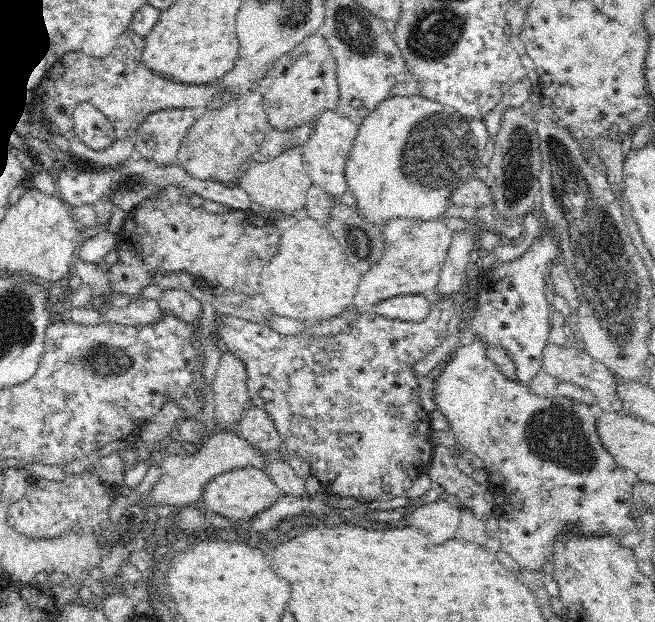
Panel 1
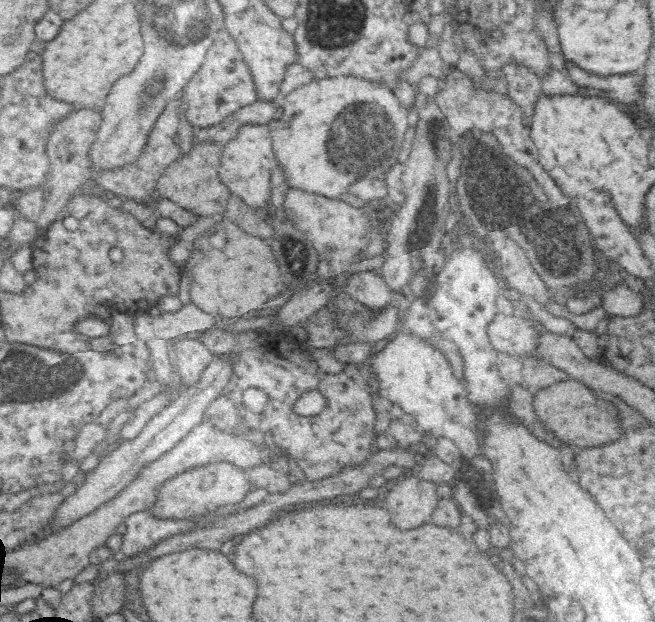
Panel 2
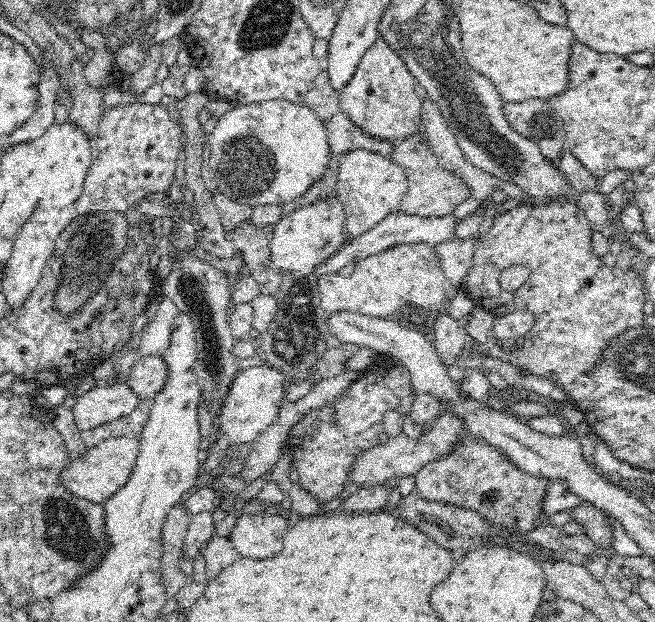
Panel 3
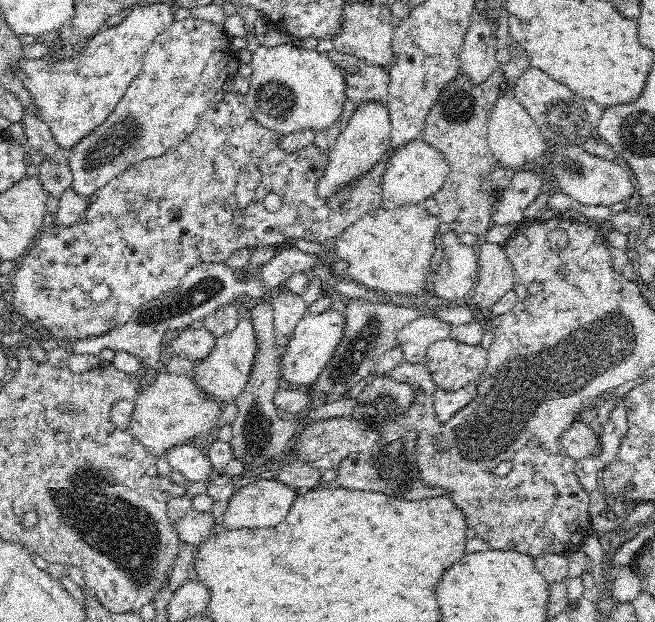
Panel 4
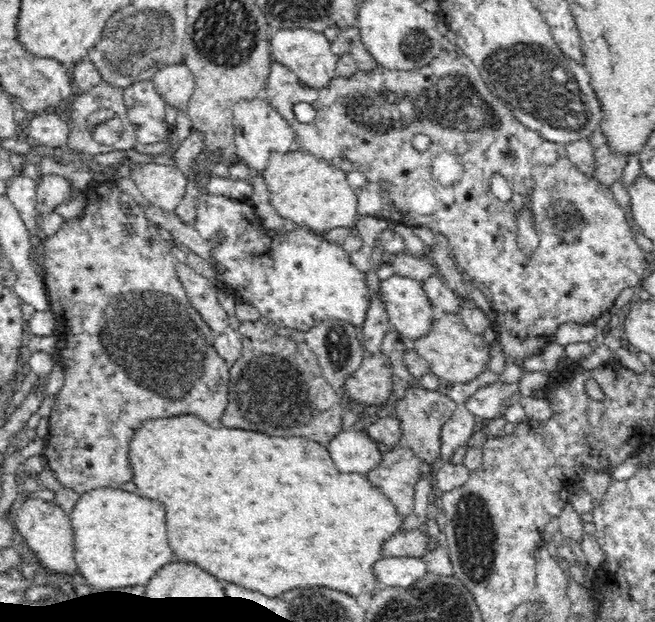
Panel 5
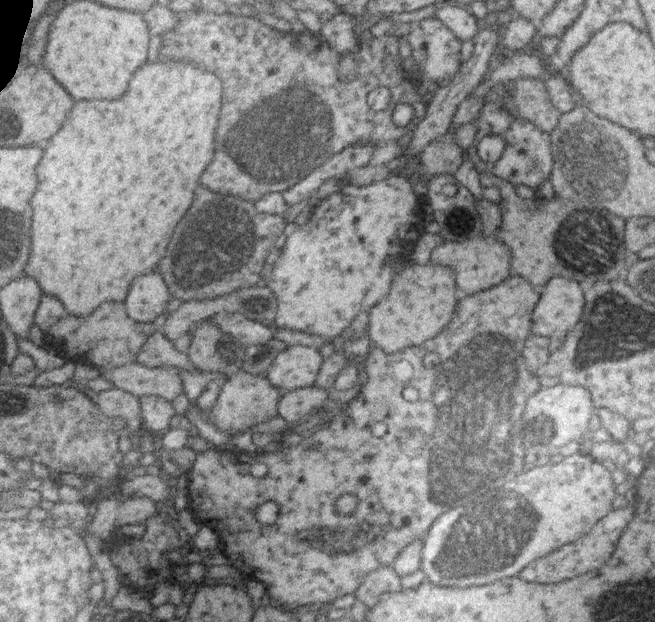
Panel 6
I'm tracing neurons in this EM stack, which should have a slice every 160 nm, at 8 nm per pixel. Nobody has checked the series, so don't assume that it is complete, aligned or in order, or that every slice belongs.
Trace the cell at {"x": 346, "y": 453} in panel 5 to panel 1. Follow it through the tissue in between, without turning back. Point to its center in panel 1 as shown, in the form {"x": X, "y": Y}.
{"x": 439, "y": 520}

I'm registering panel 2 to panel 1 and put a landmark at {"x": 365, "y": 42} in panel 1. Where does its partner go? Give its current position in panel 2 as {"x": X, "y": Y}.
{"x": 273, "y": 44}

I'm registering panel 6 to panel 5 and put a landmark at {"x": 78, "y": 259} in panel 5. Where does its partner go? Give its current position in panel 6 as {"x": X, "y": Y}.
{"x": 377, "y": 60}

